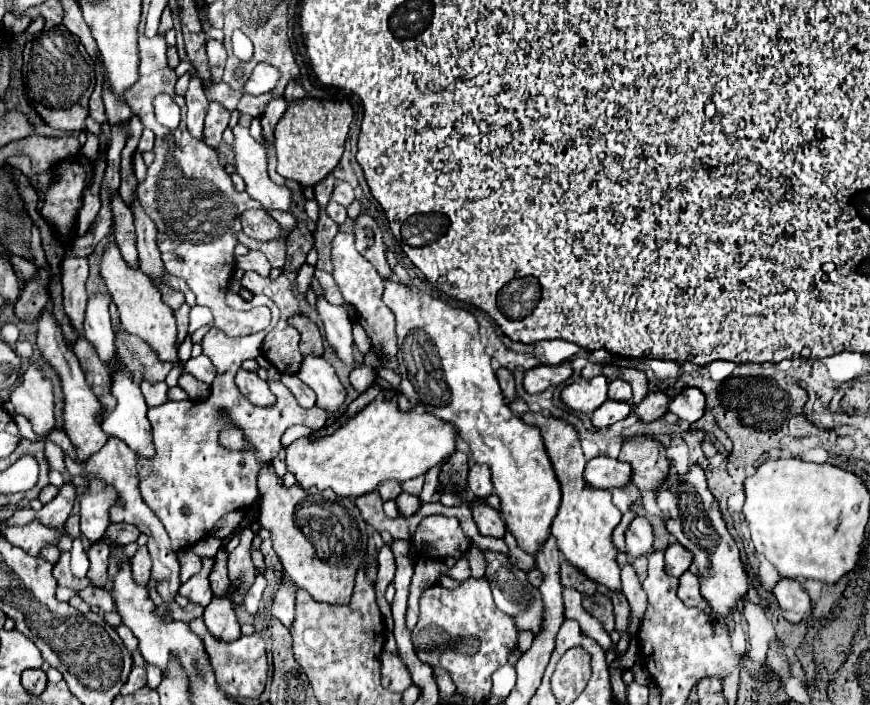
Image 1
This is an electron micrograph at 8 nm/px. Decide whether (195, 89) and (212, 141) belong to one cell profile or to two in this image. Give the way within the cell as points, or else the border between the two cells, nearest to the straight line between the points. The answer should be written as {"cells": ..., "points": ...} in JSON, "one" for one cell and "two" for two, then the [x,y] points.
{"cells":"two","points":[[203,140],[204,120],[205,115],[208,113],[209,110],[209,101]]}

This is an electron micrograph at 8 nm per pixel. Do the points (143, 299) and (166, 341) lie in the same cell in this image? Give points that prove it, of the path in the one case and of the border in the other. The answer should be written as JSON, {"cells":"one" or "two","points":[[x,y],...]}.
{"cells":"one","points":[[154,321],[158,328]]}

